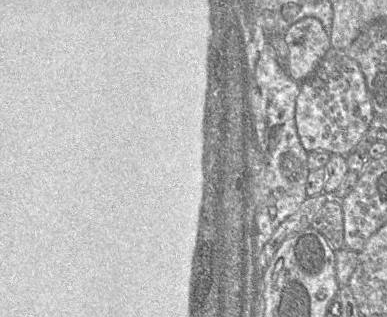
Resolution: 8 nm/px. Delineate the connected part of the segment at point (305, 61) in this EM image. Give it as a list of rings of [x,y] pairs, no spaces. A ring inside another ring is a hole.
[[[314,17],[294,23],[284,34],[284,39],[288,47],[286,70],[297,82],[306,80],[332,47],[329,35]]]

